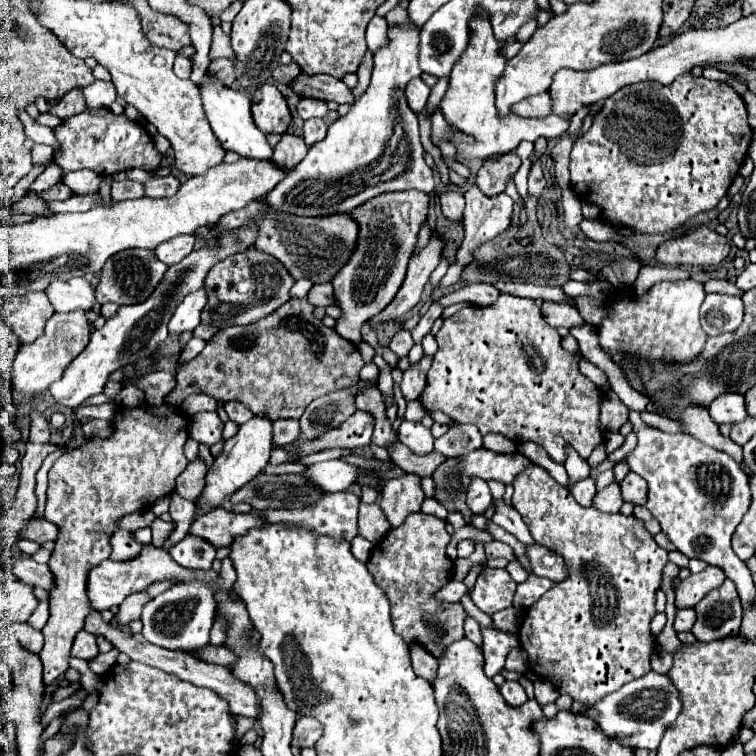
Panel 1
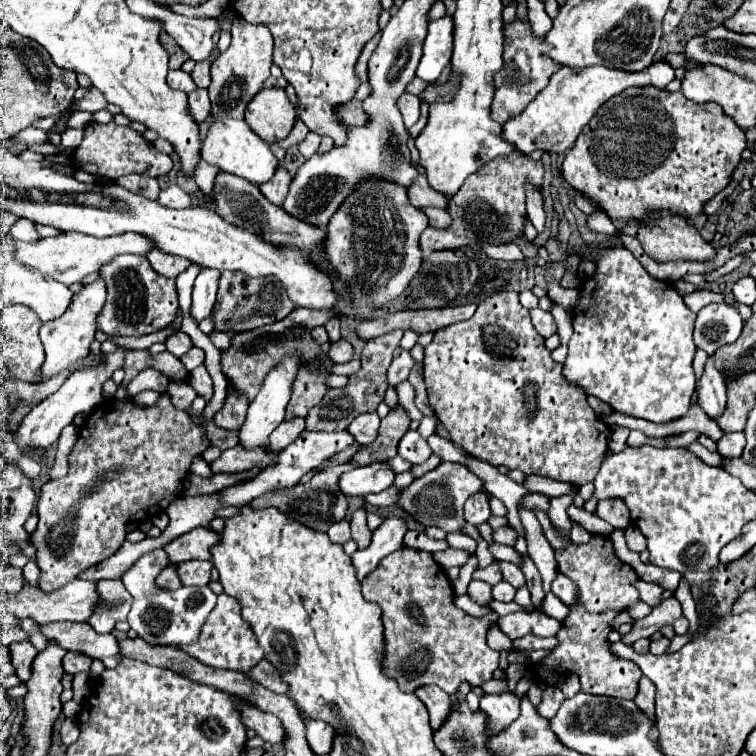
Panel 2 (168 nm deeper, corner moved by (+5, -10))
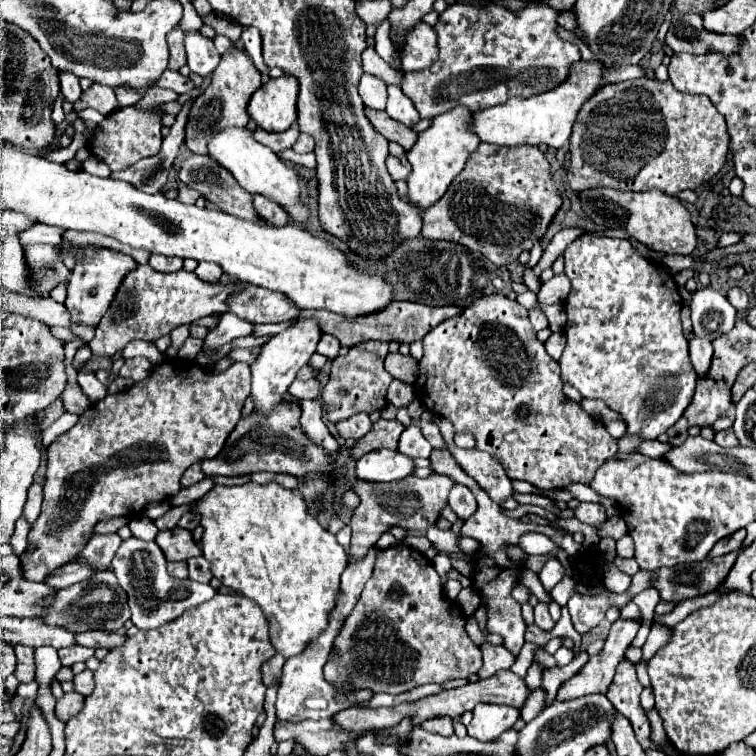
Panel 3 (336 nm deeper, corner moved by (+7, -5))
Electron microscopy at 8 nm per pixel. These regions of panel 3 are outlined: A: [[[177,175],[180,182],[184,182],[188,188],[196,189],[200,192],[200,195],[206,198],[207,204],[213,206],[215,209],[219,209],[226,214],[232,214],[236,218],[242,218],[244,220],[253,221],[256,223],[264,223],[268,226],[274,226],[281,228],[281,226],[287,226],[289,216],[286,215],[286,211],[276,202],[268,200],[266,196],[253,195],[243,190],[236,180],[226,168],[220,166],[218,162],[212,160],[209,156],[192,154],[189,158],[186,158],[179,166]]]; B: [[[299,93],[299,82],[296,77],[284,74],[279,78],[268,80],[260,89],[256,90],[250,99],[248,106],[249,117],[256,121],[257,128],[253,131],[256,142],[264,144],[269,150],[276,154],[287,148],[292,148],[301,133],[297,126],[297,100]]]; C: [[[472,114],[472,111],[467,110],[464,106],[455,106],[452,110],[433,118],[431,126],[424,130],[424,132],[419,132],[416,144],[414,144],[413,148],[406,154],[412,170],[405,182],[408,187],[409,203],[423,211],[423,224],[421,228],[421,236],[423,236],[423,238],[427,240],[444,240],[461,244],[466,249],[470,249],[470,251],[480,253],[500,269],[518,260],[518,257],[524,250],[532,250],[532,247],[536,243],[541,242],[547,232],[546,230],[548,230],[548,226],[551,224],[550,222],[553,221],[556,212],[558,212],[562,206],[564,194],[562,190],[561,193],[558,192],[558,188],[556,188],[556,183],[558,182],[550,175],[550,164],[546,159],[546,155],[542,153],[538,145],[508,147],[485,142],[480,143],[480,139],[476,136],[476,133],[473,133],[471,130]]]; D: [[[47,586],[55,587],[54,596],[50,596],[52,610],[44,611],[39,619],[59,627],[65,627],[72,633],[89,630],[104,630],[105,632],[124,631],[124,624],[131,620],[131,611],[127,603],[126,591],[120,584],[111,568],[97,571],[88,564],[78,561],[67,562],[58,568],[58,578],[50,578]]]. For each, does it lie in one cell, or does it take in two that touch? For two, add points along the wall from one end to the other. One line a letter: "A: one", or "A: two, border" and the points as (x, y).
A: two, border (253, 195), (252, 207), (262, 221)
B: two, border (296, 123), (292, 123), (282, 131), (268, 131), (259, 126), (257, 127)
C: two, border (481, 143), (470, 154), (461, 170), (451, 180), (439, 198), (429, 207), (422, 210)
D: two, border (97, 571), (90, 577), (77, 581), (72, 585), (56, 589)

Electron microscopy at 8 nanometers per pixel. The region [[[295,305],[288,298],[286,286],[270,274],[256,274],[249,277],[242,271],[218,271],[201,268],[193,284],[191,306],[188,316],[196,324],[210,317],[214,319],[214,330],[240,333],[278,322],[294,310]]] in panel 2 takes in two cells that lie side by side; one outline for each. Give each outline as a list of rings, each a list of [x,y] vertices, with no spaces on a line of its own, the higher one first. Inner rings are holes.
[[[201,268],[193,284],[191,306],[188,316],[196,324],[210,317],[214,308],[218,290],[220,271]]]
[[[225,270],[220,272],[218,279],[217,296],[212,310],[213,331],[224,331],[226,334],[252,331],[286,318],[294,308],[286,286],[272,275],[256,274],[255,277],[249,277],[242,274],[242,271]]]

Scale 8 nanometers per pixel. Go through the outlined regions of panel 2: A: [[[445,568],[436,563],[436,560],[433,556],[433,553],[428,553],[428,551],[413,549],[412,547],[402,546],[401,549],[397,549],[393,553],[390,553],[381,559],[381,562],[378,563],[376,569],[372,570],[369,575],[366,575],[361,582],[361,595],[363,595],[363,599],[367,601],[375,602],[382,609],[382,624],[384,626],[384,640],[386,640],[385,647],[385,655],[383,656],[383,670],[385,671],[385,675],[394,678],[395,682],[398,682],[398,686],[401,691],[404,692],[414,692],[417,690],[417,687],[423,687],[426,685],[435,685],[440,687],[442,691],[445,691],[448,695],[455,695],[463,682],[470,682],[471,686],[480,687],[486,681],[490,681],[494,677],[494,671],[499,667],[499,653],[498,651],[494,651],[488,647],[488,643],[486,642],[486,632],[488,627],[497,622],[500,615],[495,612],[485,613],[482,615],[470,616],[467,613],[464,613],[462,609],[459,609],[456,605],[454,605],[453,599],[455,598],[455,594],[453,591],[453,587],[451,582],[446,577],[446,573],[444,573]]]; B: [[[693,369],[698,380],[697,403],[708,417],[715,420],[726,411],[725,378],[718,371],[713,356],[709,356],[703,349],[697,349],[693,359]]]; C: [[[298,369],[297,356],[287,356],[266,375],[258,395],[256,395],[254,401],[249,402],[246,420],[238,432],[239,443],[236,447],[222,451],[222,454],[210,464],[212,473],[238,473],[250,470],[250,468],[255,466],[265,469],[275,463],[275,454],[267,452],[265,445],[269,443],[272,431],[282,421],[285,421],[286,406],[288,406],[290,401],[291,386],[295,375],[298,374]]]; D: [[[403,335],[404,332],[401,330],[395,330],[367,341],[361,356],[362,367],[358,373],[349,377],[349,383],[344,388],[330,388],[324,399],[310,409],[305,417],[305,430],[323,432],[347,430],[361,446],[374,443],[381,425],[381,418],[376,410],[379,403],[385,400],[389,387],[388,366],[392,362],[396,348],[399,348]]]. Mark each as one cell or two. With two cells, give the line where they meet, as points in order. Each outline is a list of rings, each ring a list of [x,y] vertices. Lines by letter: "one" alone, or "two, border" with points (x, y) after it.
A: one
B: two, border (709, 356), (705, 361), (702, 374), (698, 380)
C: two, border (237, 446), (242, 446), (247, 450), (264, 448)
D: two, border (375, 412), (361, 412), (347, 425), (347, 429)

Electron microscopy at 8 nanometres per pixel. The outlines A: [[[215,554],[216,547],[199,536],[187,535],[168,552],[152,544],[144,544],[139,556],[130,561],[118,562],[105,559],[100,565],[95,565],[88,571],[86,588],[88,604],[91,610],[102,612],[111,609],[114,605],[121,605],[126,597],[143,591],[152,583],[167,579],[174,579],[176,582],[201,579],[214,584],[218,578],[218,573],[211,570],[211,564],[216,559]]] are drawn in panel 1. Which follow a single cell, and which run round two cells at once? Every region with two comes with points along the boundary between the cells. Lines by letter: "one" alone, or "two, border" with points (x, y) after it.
A: two, border (168, 552), (168, 555), (173, 560), (189, 570), (210, 571)

